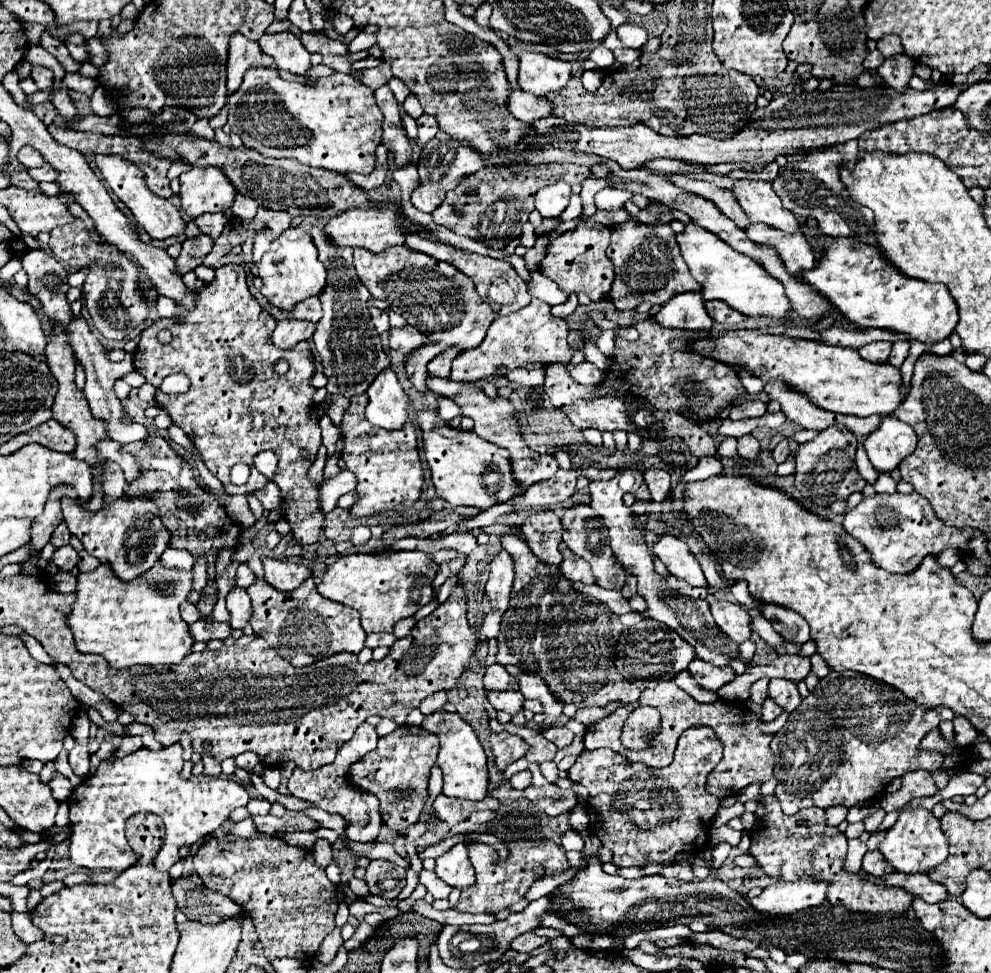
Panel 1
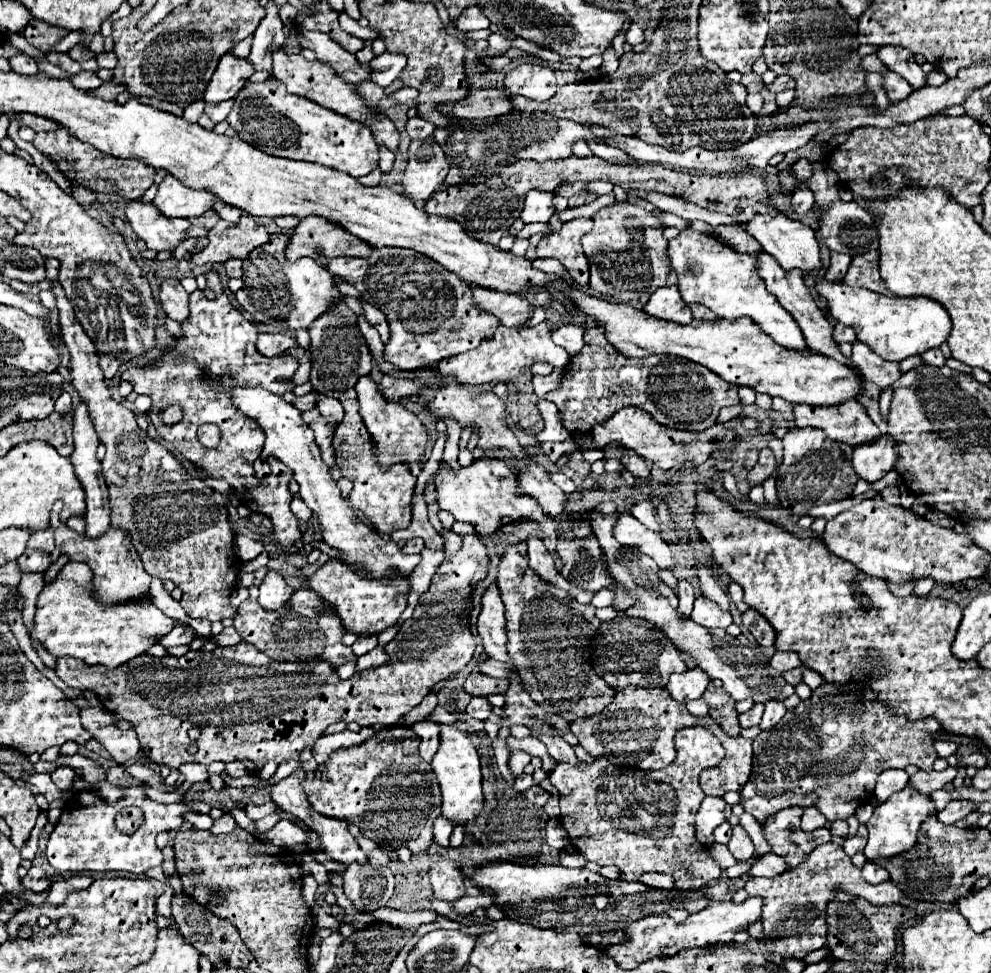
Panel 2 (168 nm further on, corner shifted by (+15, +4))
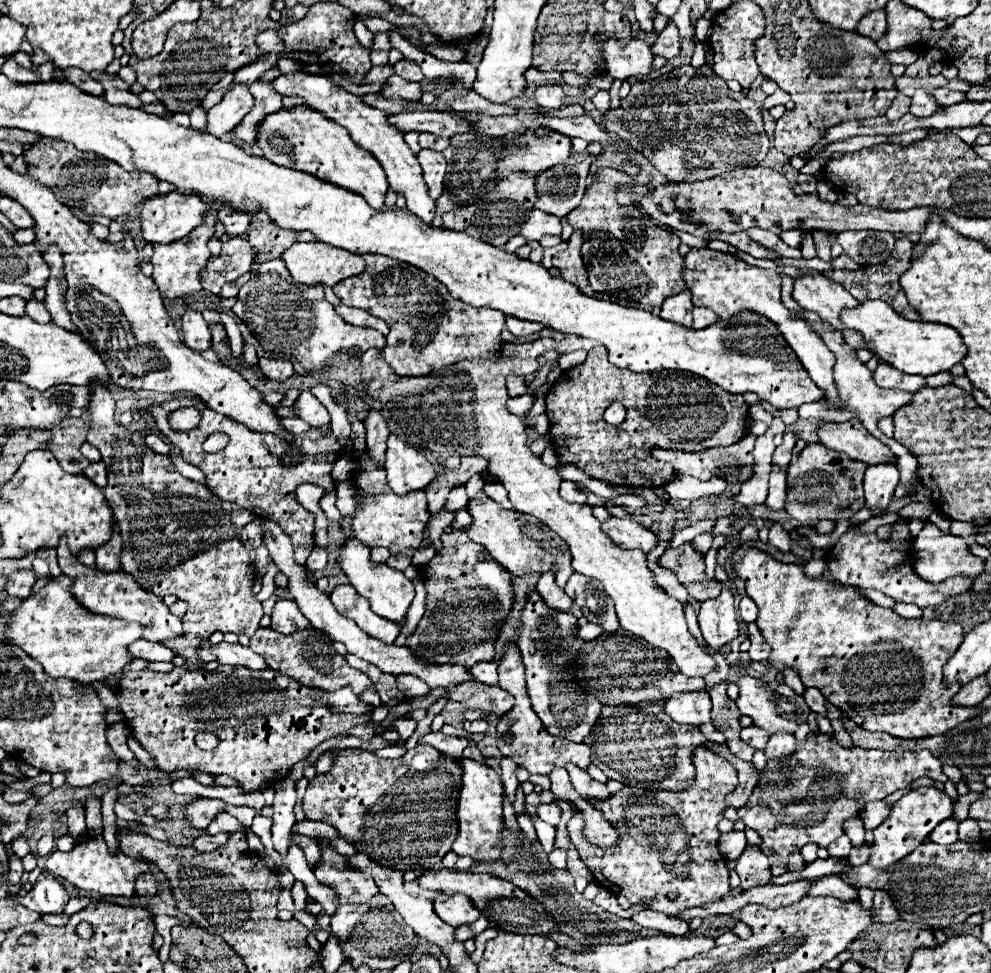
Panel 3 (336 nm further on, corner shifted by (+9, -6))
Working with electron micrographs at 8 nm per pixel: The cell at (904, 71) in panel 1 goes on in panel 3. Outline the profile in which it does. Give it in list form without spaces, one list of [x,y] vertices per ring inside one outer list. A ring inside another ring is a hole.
[[[916,92],[912,96],[912,106],[910,112],[918,118],[926,118],[932,116],[936,110],[940,110],[940,104],[930,96],[930,92]]]

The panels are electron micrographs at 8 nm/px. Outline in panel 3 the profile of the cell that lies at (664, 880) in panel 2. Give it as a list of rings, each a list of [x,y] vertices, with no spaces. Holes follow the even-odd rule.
[[[603,888],[601,892],[594,898],[593,902],[602,909],[615,914],[623,919],[630,919],[634,914],[648,908],[648,904],[632,905],[629,909],[624,910],[616,902],[616,895],[610,892],[608,888]]]

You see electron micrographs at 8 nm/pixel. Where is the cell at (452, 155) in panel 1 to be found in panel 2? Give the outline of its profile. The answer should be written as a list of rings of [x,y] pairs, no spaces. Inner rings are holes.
[[[412,140],[408,148],[408,164],[402,172],[404,196],[416,202],[426,200],[444,182],[450,164],[434,140]]]

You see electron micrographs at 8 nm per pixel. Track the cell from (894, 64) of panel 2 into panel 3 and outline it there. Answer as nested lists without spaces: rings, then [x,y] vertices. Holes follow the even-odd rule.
[[[948,88],[932,90],[932,96],[938,100],[940,106],[952,106],[954,102],[964,102],[966,100],[966,92],[954,92],[954,90],[948,90]]]

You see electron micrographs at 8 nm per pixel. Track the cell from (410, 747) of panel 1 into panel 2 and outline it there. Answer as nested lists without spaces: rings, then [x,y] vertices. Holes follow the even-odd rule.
[[[376,736],[362,742],[354,748],[340,748],[330,754],[328,762],[322,766],[318,776],[306,778],[302,782],[304,792],[320,814],[344,818],[360,826],[364,838],[374,840],[386,848],[400,848],[410,846],[412,840],[422,838],[422,850],[432,844],[432,822],[440,816],[440,788],[436,776],[428,764],[424,764],[418,756],[418,738],[404,738],[404,740],[378,740]]]

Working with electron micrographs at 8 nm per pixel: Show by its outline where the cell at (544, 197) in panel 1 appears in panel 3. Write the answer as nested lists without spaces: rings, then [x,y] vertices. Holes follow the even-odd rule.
[[[532,210],[528,220],[524,222],[520,234],[528,242],[540,240],[542,236],[560,236],[562,234],[562,224],[560,224],[560,218],[556,218],[556,216],[544,214],[540,210]]]

